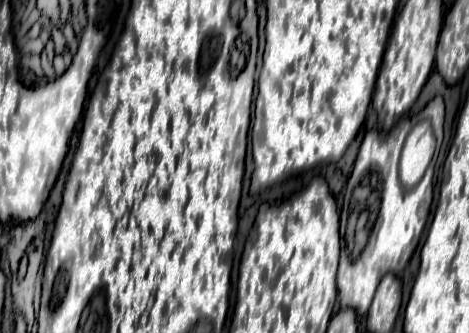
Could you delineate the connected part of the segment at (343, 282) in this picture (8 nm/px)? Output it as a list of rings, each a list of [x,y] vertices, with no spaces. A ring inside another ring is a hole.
[[[433,165],[427,169],[425,177],[417,183],[415,189],[405,189],[401,185],[399,177],[383,189],[379,217],[375,221],[375,227],[371,231],[371,237],[369,237],[365,251],[357,259],[351,260],[346,249],[341,248],[336,278],[338,291],[334,312],[351,307],[358,315],[367,315],[369,305],[373,301],[373,295],[381,283],[381,277],[387,273],[401,275],[403,269],[407,267],[407,263],[409,263],[409,259],[411,259],[411,255],[421,239],[421,233],[427,225],[431,203],[433,203]]]

